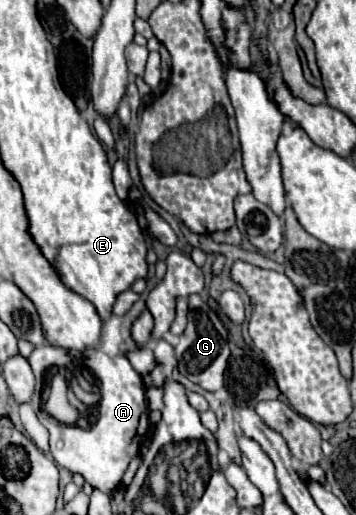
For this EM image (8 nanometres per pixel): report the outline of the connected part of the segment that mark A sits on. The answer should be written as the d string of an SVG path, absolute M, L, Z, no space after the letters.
M92 351L96 363L86 361L86 366L95 376L101 371L108 371L108 379L100 379L100 405L98 405L98 421L90 429L82 429L78 425L64 425L46 411L40 409L40 395L34 395L32 405L40 423L50 431L50 451L52 457L72 473L80 473L92 487L98 487L104 493L112 493L130 463L130 459L138 453L142 439L148 433L148 409L146 409L146 389L142 377L134 371L130 361L124 355L108 357L102 351Z

